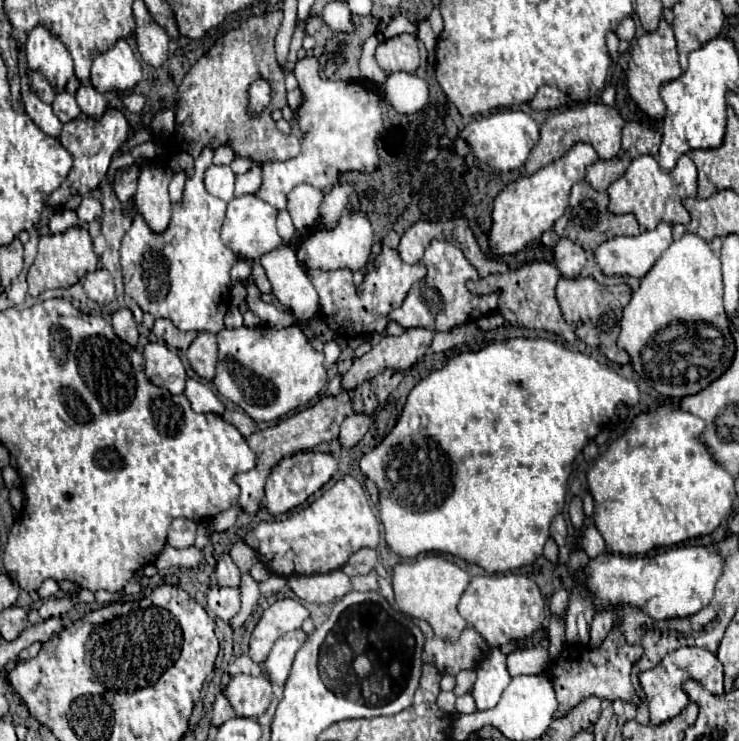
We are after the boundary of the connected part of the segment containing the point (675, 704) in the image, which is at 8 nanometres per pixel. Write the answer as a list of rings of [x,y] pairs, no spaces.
[[[695,646],[679,648],[671,654],[667,654],[661,660],[661,664],[655,666],[653,670],[639,674],[639,684],[645,690],[647,700],[649,700],[651,724],[663,724],[687,708],[687,694],[681,688],[685,680],[699,682],[711,694],[723,694],[723,666],[717,660],[717,656],[703,648],[695,648]]]

